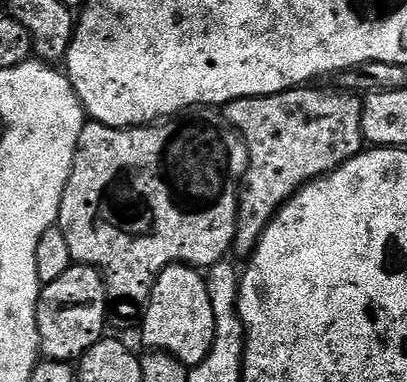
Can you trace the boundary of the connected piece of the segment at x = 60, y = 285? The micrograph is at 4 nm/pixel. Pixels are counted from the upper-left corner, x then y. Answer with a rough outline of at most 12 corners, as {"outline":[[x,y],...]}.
{"outline":[[76,263],[40,288],[40,354],[76,361],[105,334],[100,272]]}

